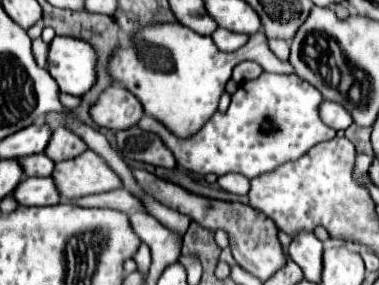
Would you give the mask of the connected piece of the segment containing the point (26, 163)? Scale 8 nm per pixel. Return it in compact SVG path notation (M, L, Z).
M37 153L33 157L19 157L17 161L21 161L27 177L49 177L55 167L55 163L49 161L49 157L43 153Z

